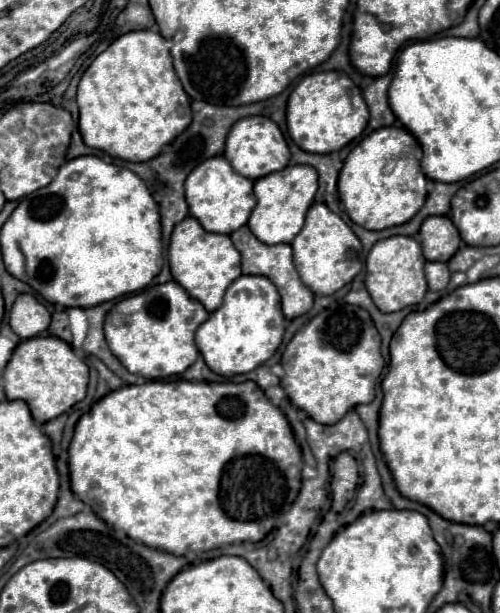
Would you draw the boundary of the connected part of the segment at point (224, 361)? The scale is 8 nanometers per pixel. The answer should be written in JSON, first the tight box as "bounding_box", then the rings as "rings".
{"bounding_box":[195,276,286,376],"rings":[[[239,276],[225,292],[221,308],[197,328],[195,342],[205,364],[221,376],[245,374],[269,360],[279,348],[286,328],[281,312],[281,296],[265,276]]]}

